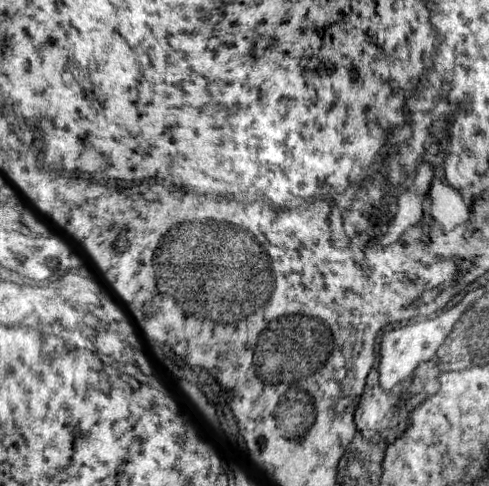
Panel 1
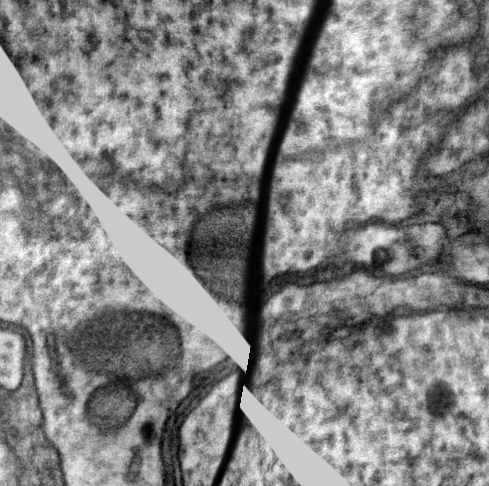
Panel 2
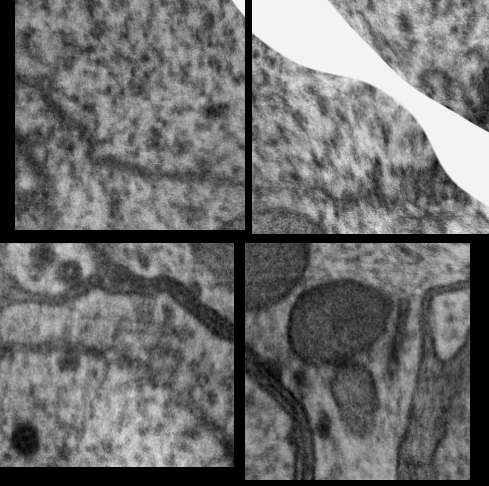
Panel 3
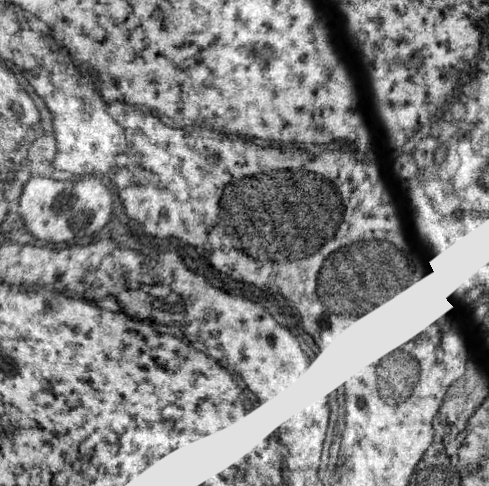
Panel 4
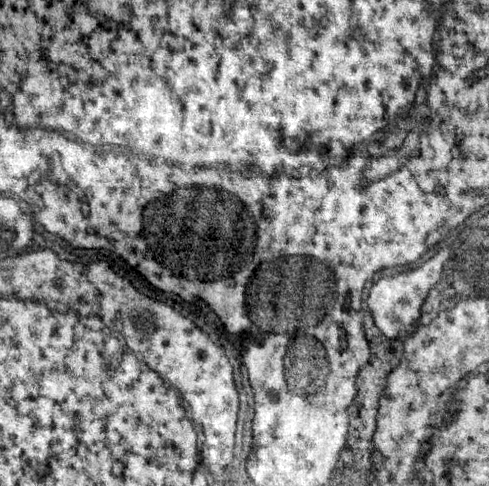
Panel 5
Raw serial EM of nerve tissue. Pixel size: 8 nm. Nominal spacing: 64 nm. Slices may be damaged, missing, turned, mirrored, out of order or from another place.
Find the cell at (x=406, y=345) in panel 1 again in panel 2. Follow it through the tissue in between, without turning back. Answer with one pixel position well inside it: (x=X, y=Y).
(x=1, y=351)

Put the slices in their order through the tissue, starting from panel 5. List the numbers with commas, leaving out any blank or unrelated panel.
5, 4, 3, 2, 1

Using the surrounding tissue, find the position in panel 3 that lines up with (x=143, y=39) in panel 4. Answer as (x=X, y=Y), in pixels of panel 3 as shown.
(x=124, y=104)

